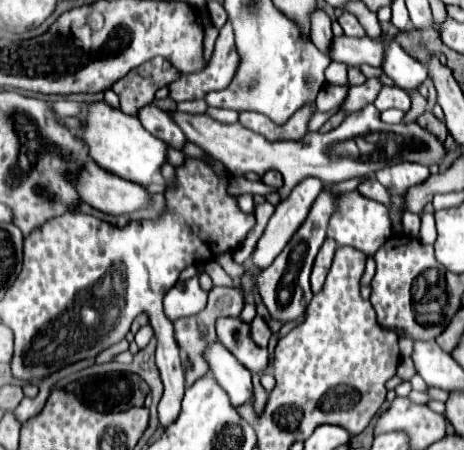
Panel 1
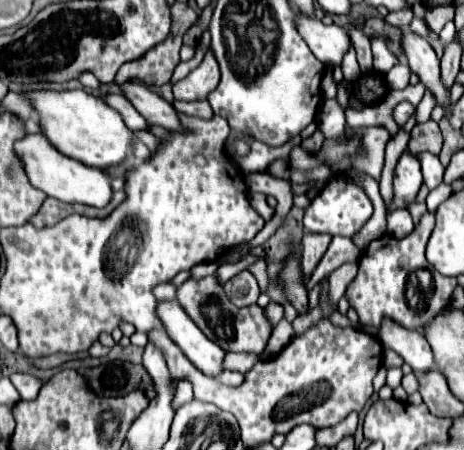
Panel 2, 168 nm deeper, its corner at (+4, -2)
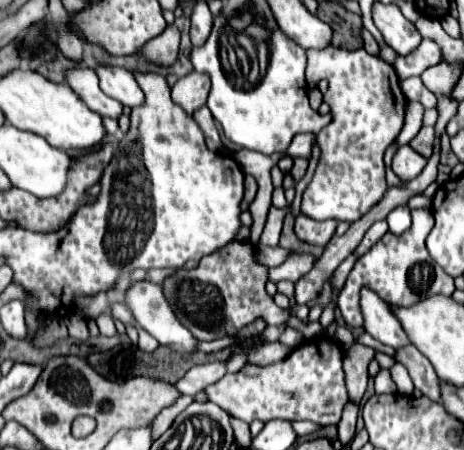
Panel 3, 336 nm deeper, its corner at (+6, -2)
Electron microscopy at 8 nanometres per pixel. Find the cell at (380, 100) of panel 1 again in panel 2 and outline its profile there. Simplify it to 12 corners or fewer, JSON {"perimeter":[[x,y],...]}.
{"perimeter":[[409,102],[397,104],[393,118],[399,126],[413,116],[415,108]]}

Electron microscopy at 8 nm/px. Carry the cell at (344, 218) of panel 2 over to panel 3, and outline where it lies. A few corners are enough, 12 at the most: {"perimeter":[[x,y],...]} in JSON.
{"perimeter":[[309,48],[331,122],[303,192],[313,220],[355,222],[387,190],[405,124],[395,68]]}

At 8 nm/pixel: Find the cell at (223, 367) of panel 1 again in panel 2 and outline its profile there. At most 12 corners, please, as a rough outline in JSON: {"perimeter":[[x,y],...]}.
{"perimeter":[[159,302],[171,340],[205,374],[219,376],[225,352],[177,302]]}

